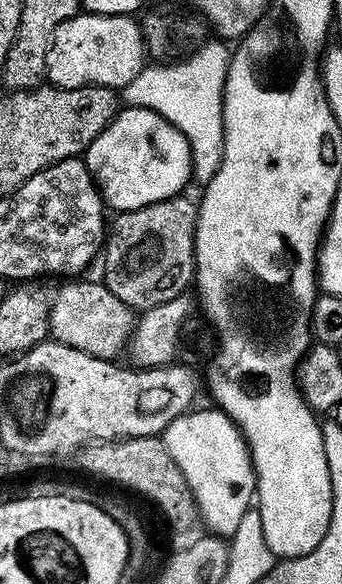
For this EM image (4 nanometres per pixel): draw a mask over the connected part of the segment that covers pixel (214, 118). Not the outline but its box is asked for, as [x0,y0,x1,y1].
[121,41,233,184]

